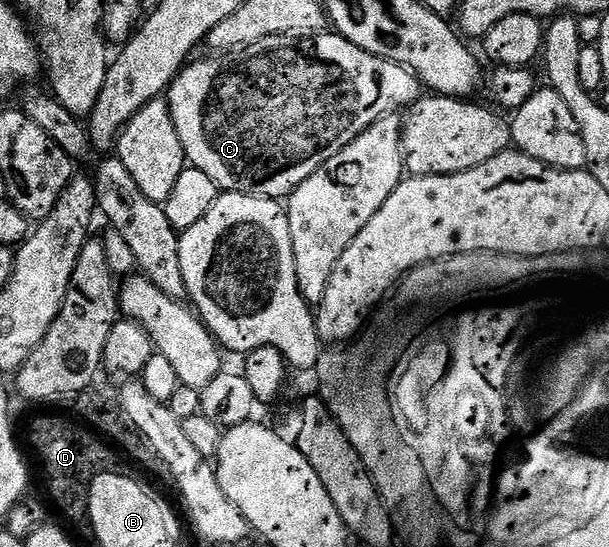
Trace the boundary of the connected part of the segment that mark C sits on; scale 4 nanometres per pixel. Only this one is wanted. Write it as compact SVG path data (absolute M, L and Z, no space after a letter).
M318 31L312 35L264 37L253 45L244 46L243 51L238 52L236 55L222 57L225 57L222 61L217 57L213 57L210 61L197 61L194 65L192 63L186 64L181 72L173 78L167 90L167 100L171 111L171 119L175 123L179 135L179 143L183 143L186 162L192 168L203 171L203 175L211 175L211 179L217 184L218 190L226 193L252 193L274 199L288 198L293 189L307 175L311 175L321 166L321 156L328 154L334 147L340 146L354 130L366 129L375 124L380 117L397 111L393 109L399 108L400 105L402 107L411 106L416 101L420 101L423 96L423 82L408 66L401 65L398 61L387 61L384 57L371 55L367 51L355 47L355 43L351 43L336 31Z

